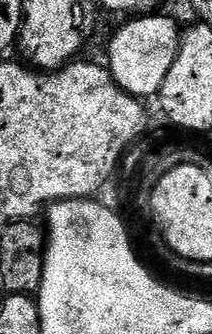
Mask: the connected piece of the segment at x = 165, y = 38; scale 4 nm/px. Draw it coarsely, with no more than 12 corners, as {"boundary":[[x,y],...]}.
{"boundary":[[130,22],[110,41],[120,88],[153,98],[172,71],[176,22]]}

